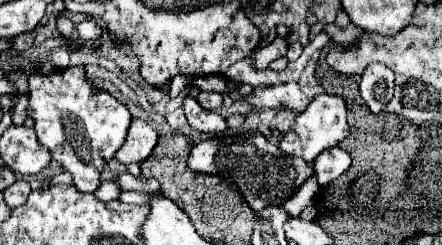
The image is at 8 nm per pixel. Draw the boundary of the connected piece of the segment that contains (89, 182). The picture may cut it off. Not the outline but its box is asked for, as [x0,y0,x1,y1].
[27,65,131,193]

